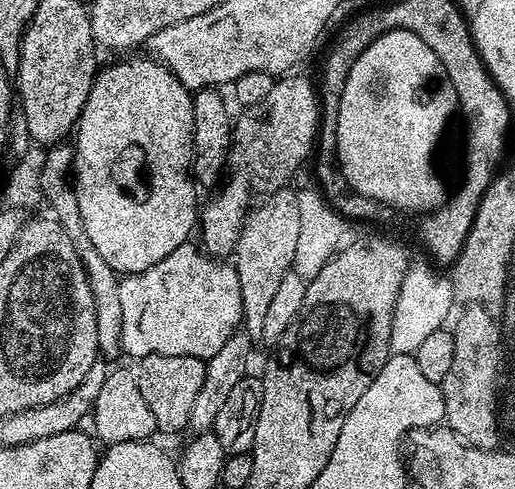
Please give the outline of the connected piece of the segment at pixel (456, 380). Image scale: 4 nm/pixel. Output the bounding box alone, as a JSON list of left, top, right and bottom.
[441,309,499,450]

